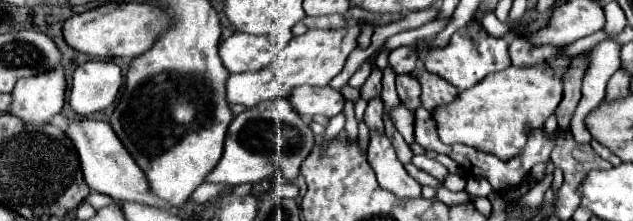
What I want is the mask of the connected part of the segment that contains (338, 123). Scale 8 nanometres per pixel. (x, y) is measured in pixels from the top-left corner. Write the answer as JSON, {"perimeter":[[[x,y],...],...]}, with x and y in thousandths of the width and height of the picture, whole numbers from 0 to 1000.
{"perimeter":[[[537,511],[537,520],[531,520],[531,529],[524,529],[524,538],[521,538],[521,566],[515,575],[509,665],[515,665],[518,633],[528,624],[528,602],[537,602],[537,593],[543,584],[543,557],[547,557],[543,511]]]}

